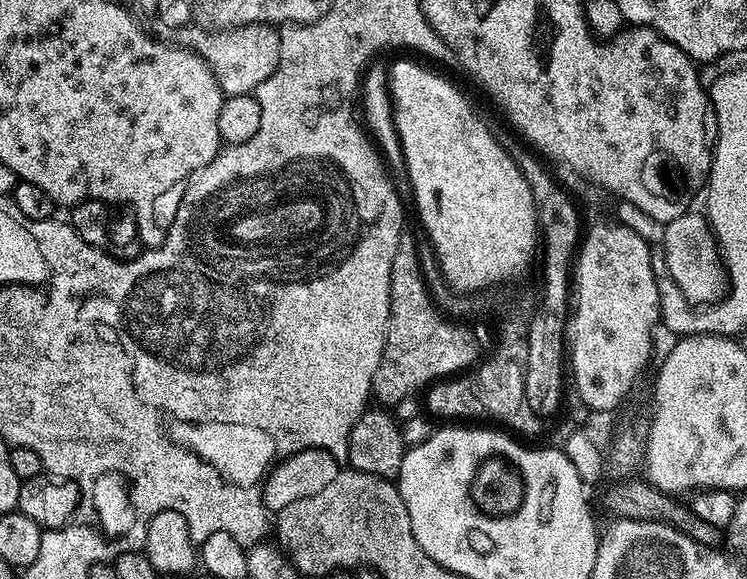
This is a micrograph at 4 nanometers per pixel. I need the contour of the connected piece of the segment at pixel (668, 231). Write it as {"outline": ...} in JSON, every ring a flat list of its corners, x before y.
{"outline":[[684,213,663,227,662,255,689,307,704,308,719,303,727,295,730,281,711,224,703,213,694,213]]}

